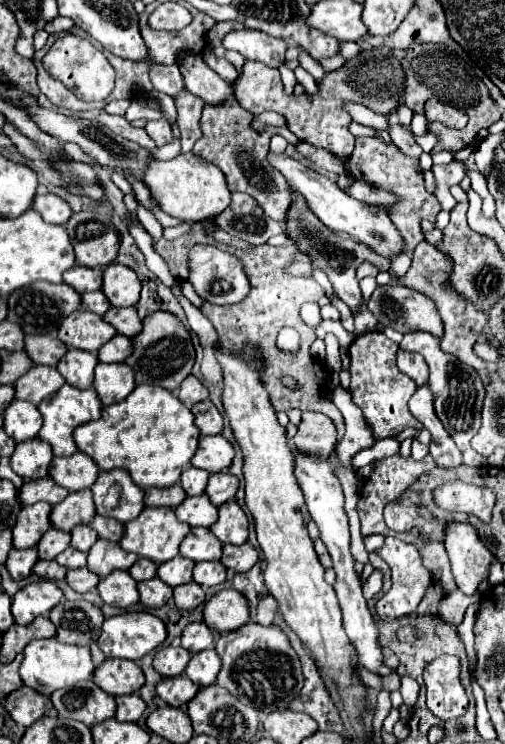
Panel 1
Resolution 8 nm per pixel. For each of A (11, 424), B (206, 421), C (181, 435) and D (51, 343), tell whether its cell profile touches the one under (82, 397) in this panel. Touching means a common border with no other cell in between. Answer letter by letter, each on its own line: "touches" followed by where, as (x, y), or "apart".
A: touches (41, 418)
B: apart
C: touches (84, 424)
D: apart

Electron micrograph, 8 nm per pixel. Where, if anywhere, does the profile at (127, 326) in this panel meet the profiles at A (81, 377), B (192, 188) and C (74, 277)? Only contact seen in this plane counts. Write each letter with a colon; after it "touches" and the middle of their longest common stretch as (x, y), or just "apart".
A: apart
B: apart
C: apart

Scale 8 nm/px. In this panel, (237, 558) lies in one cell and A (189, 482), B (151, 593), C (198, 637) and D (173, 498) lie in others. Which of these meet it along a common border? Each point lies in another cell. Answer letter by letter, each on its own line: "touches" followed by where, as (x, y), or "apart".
A: apart
B: apart
C: apart
D: apart

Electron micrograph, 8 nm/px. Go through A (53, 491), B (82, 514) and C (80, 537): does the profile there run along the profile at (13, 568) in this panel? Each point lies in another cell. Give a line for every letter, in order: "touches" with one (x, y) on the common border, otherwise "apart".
A: apart
B: apart
C: apart

